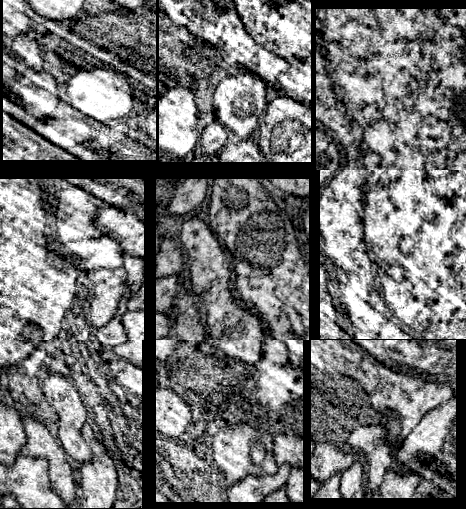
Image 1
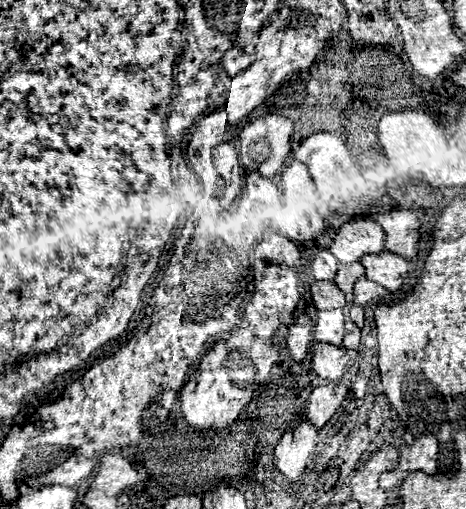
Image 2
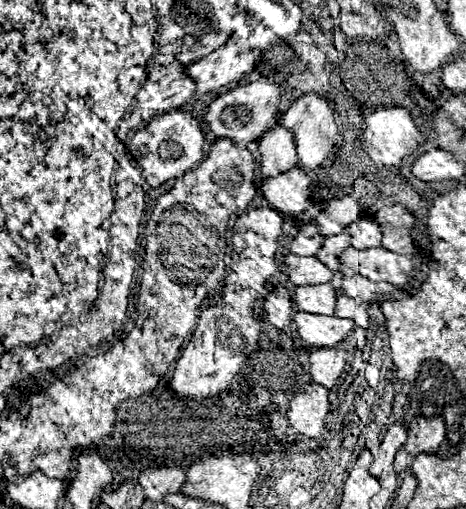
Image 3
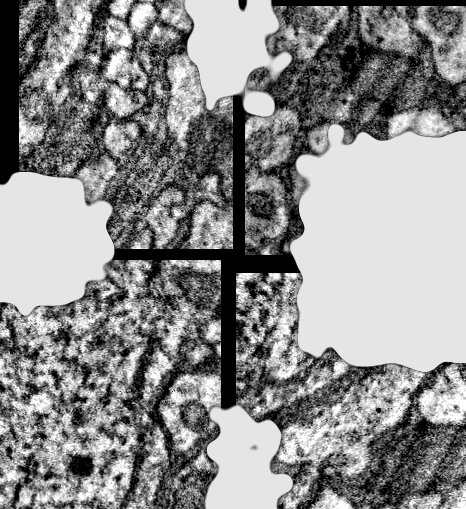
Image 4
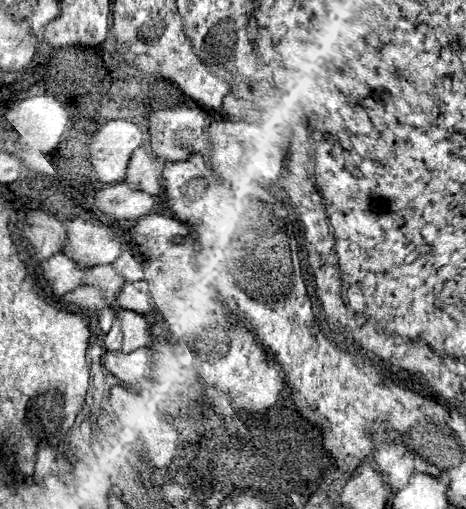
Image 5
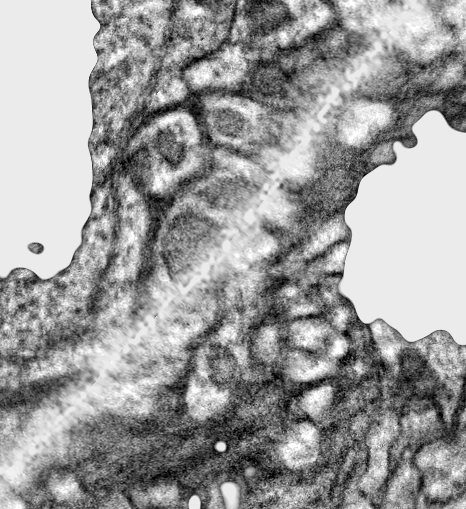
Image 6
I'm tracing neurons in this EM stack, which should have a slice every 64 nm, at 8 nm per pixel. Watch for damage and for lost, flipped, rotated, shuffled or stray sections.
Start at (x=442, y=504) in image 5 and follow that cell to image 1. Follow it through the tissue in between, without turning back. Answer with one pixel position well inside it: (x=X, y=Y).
(x=424, y=443)

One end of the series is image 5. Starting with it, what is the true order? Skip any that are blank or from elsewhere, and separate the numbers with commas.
5, 4, 2, 3, 6, 1

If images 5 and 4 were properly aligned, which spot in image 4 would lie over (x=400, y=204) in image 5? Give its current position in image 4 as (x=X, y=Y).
(x=61, y=462)

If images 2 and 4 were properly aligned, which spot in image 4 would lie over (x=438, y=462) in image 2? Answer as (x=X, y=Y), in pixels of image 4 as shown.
(x=221, y=189)

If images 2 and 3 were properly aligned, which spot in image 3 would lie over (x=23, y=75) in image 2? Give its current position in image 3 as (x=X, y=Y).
(x=3, y=75)

